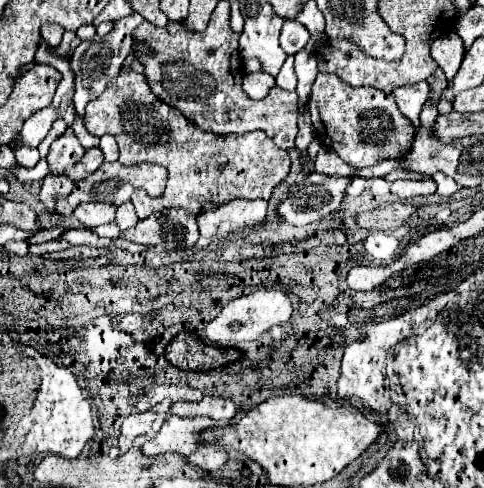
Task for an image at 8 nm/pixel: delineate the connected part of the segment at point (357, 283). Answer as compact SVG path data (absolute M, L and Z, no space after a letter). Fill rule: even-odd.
M394 260L386 266L358 266L358 268L352 268L348 272L348 286L352 290L374 290L374 288L380 288L390 276L396 274L398 266L402 266L402 260ZM396 262L396 264L394 264Z

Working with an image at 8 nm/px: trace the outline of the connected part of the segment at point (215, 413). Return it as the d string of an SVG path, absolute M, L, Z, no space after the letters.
M204 396L200 402L176 402L172 404L170 412L178 416L208 416L214 420L214 424L226 426L234 418L236 406L230 400Z

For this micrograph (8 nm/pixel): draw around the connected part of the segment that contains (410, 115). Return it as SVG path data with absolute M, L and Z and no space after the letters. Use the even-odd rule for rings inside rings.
M422 80L412 86L400 86L392 94L396 98L396 104L400 112L418 128L420 126L420 112L424 102L428 100L428 82Z

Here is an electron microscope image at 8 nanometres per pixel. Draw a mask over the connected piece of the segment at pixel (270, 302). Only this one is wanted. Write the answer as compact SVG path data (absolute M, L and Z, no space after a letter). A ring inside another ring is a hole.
M258 290L246 296L240 296L232 302L228 302L222 312L206 324L204 328L204 338L208 344L212 346L234 346L238 342L246 342L246 340L256 340L260 338L264 332L268 332L274 324L284 324L292 314L292 302L286 296L286 292L282 290Z

